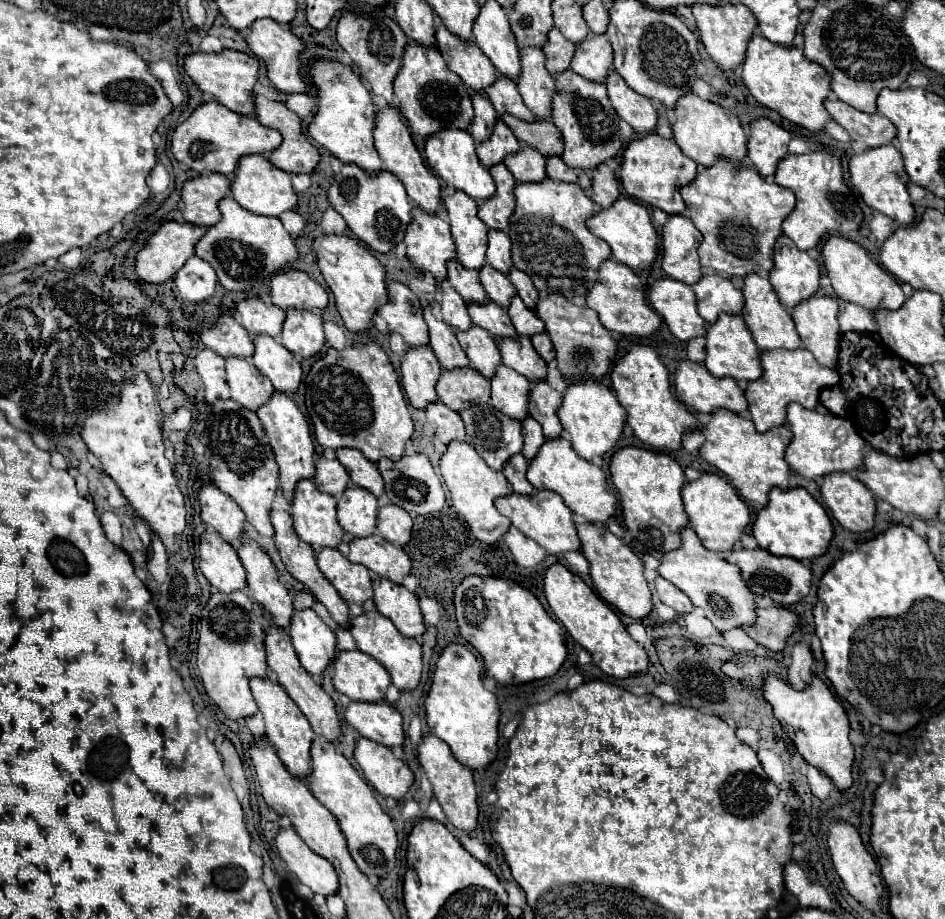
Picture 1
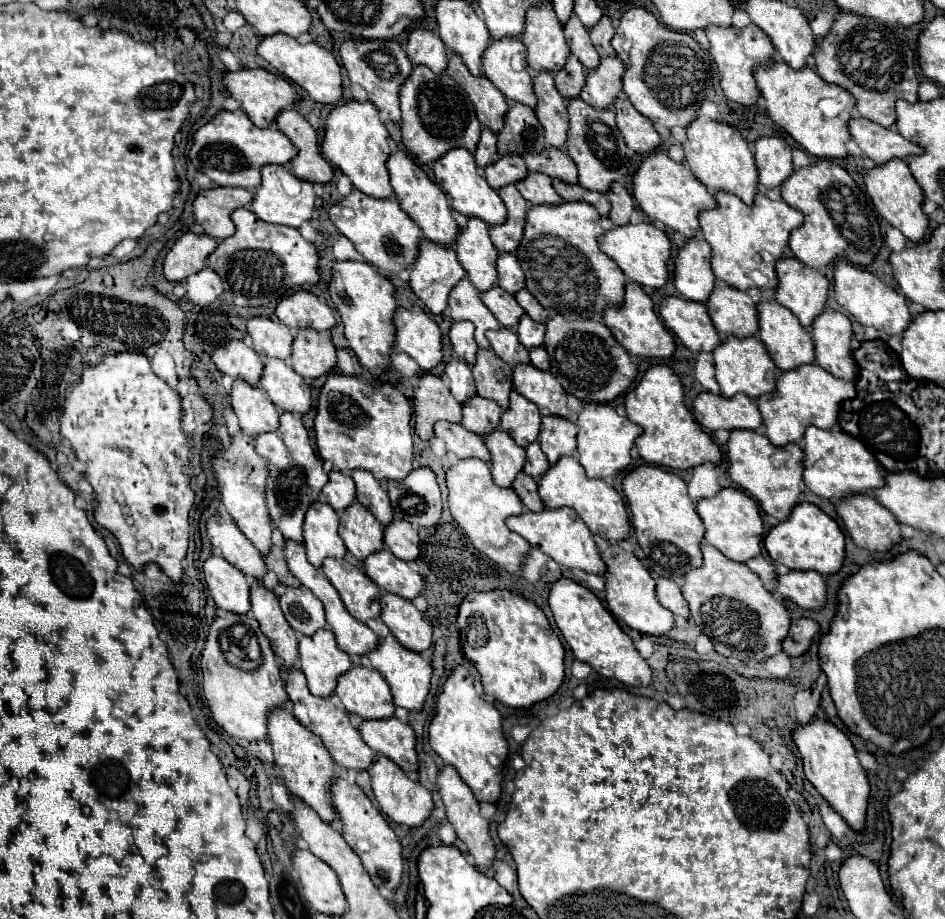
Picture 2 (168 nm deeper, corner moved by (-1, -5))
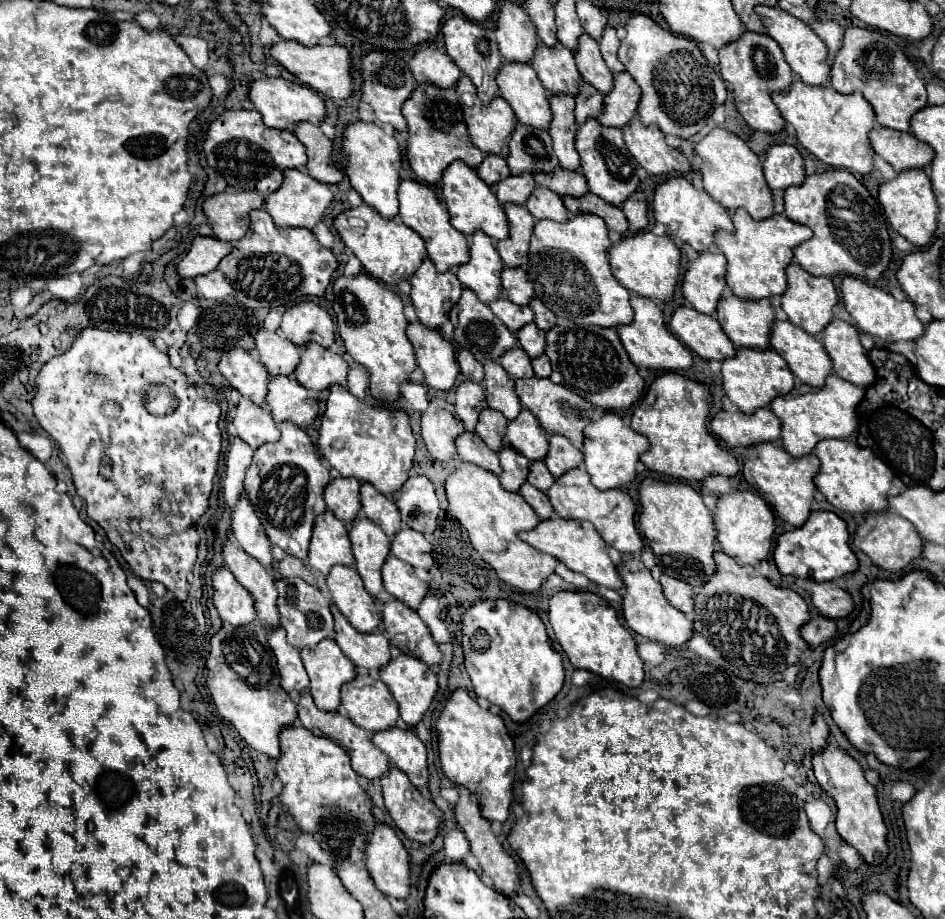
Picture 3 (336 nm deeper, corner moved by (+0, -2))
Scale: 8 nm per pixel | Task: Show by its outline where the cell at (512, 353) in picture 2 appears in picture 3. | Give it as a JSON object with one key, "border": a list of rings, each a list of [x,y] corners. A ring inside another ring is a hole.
{"border":[[[514,347],[506,353],[502,353],[502,357],[498,359],[498,363],[506,369],[506,373],[512,379],[520,379],[520,377],[532,377],[532,365],[530,365],[530,357],[524,353],[524,349]]]}

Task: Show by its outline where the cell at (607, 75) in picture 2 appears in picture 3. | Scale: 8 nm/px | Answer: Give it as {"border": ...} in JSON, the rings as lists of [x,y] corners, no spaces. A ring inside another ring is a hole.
{"border":[[[614,73],[614,85],[604,95],[604,109],[598,113],[602,125],[624,127],[636,117],[636,105],[640,99],[640,87],[630,73]]]}

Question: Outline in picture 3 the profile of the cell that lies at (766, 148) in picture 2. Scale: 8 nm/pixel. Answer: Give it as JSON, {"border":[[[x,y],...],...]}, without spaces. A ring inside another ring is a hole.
{"border":[[[772,145],[764,155],[764,175],[770,189],[786,189],[804,181],[802,155],[792,145]]]}

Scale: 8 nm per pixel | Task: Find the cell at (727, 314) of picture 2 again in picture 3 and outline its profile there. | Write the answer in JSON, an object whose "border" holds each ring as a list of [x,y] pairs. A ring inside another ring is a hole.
{"border":[[[726,295],[716,309],[716,321],[736,347],[768,347],[770,323],[774,321],[774,309],[768,299],[742,299]]]}

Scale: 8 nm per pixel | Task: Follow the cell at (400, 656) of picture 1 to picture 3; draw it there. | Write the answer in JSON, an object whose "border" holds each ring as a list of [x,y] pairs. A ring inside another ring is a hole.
{"border":[[[400,653],[400,655],[392,657],[386,665],[380,667],[378,677],[392,691],[392,695],[394,695],[394,699],[398,703],[398,709],[400,709],[400,717],[404,719],[404,723],[410,725],[410,727],[414,727],[422,719],[422,715],[426,713],[426,709],[430,707],[430,703],[434,699],[434,693],[438,689],[436,673],[428,665],[424,665],[422,661],[418,661],[416,657],[410,657],[406,653]]]}

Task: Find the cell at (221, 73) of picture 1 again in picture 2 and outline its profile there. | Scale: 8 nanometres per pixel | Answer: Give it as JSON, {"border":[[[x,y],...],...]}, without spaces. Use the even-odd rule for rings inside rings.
{"border":[[[245,68],[239,72],[225,72],[225,84],[229,94],[243,104],[243,110],[249,114],[251,122],[259,128],[269,128],[275,122],[275,116],[283,112],[285,108],[293,108],[297,102],[301,102],[301,96],[297,90],[289,84],[287,78],[281,74],[273,74],[263,68]]]}

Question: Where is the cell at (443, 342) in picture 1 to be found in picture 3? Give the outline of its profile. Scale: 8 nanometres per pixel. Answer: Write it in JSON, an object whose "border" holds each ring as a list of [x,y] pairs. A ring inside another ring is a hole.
{"border":[[[464,379],[456,385],[456,415],[464,421],[468,431],[474,431],[474,425],[478,421],[480,409],[486,407],[484,401],[484,387],[476,381]]]}

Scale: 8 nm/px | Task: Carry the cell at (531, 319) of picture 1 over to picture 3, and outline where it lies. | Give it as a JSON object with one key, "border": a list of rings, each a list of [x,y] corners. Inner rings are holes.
{"border":[[[528,323],[528,325],[524,325],[520,331],[516,331],[516,339],[518,339],[520,347],[522,347],[530,357],[536,357],[536,355],[544,353],[546,331],[538,329],[534,323]]]}

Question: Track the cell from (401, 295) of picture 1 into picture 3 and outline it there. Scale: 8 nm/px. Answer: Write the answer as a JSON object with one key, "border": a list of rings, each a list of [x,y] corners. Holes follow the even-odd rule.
{"border":[[[420,321],[408,323],[406,335],[414,347],[416,363],[424,371],[426,385],[440,391],[452,389],[458,377],[454,347],[440,335],[438,329],[426,327]]]}

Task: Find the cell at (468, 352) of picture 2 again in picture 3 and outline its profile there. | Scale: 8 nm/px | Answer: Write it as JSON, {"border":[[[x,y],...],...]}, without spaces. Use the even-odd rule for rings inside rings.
{"border":[[[458,347],[458,365],[460,365],[464,377],[468,377],[468,379],[472,379],[472,381],[482,381],[484,369],[482,369],[482,365],[476,361],[474,353],[468,351],[466,347]]]}

